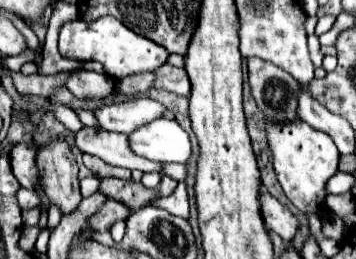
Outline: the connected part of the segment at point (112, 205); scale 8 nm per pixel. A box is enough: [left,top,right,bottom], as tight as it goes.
[88,199,132,231]

